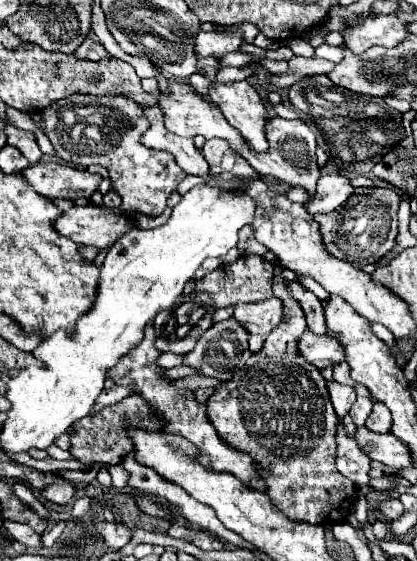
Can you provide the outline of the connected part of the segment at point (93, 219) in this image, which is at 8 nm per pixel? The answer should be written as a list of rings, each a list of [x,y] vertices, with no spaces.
[[[94,205],[72,207],[54,221],[54,229],[58,229],[60,235],[72,239],[78,245],[92,245],[98,249],[112,245],[132,227],[134,221],[130,217],[124,217],[108,207]]]

